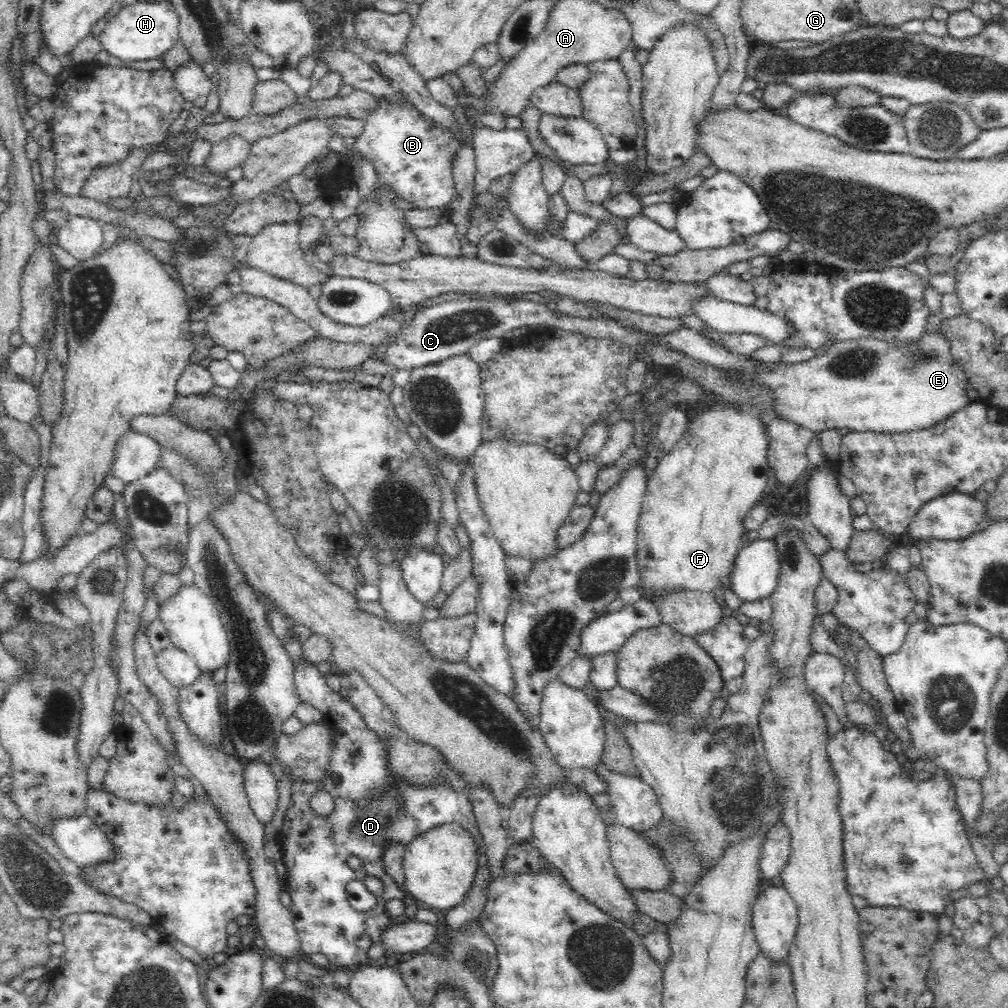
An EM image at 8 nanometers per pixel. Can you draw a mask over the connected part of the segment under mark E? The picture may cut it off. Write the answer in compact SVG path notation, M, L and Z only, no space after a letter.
M936 330L914 344L874 338L835 342L824 356L798 363L789 359L760 364L756 371L712 367L741 388L749 384L769 392L770 408L763 419L788 420L813 433L844 427L858 432L905 433L930 428L971 403L965 390L969 381L949 351L946 338Z

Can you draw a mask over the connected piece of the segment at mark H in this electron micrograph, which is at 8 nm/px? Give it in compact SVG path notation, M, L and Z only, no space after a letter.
M136 1L123 6L115 17L109 18L99 39L104 50L124 62L160 59L180 41L179 16L171 1Z

